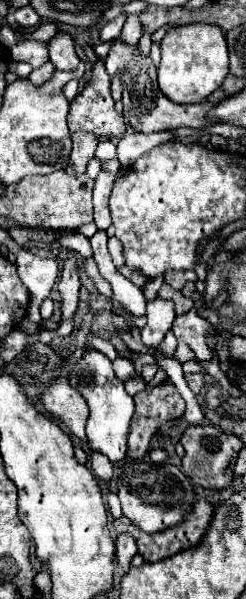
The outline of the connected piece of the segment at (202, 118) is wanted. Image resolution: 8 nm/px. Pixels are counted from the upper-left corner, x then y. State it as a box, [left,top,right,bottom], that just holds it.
[104,39,208,133]

